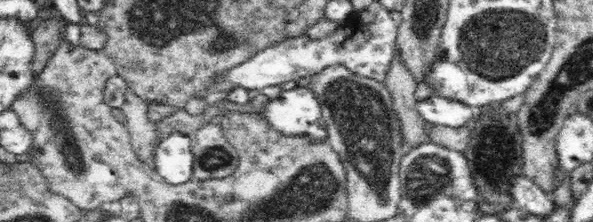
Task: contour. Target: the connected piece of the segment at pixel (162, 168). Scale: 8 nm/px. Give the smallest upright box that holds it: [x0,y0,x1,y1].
[154,135,195,185]

